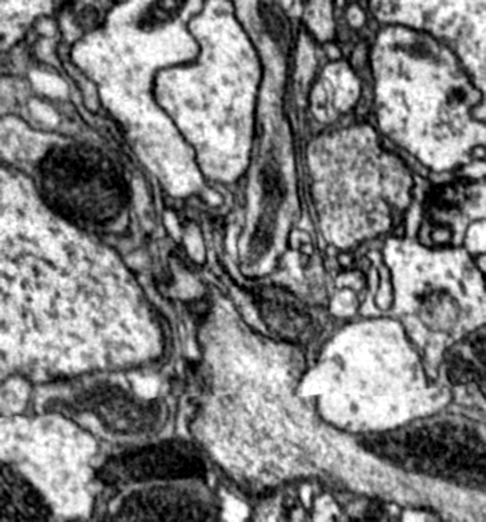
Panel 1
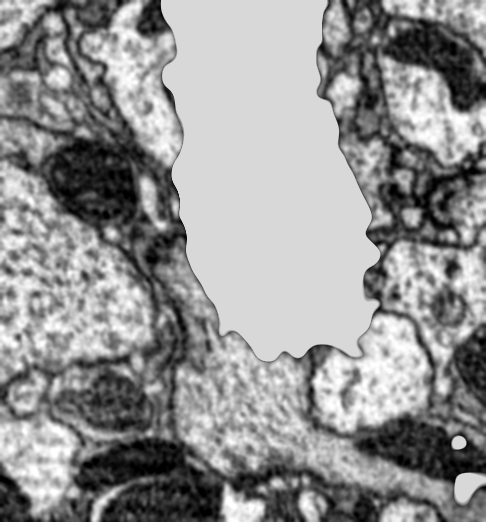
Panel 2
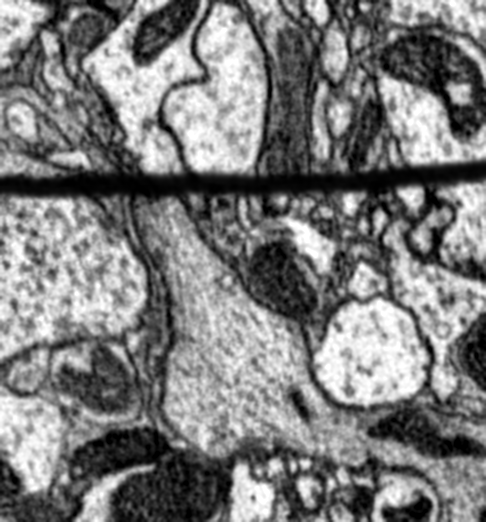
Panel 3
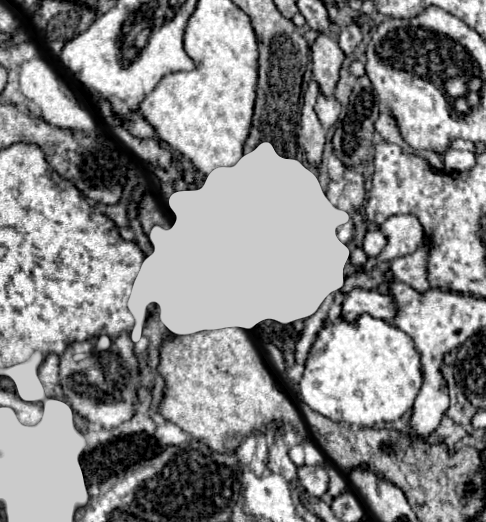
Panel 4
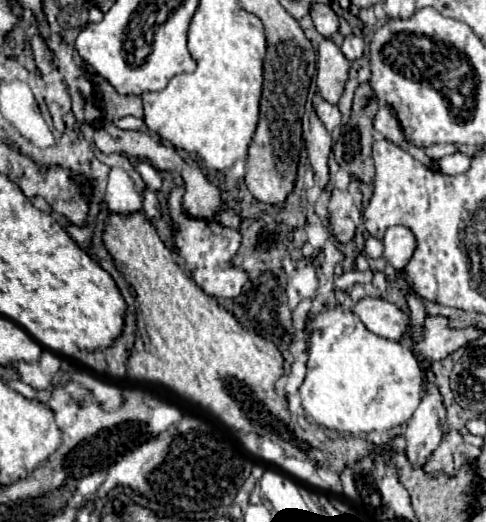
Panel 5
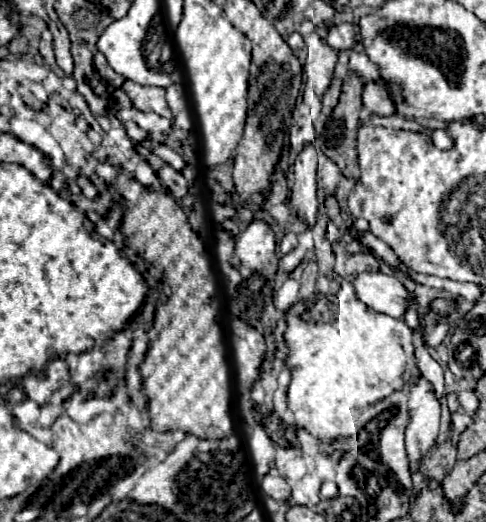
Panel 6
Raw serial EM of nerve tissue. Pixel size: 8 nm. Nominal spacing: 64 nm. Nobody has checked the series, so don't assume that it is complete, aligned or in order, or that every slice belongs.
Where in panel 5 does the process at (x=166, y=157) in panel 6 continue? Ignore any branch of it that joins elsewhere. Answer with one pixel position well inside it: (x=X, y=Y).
(x=154, y=182)

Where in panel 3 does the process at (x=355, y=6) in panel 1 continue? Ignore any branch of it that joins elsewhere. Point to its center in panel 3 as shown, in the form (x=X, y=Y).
(x=361, y=36)

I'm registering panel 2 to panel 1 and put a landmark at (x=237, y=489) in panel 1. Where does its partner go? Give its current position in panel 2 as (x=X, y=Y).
(x=226, y=491)

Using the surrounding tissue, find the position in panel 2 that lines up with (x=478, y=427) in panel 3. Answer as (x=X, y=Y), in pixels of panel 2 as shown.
(x=478, y=440)

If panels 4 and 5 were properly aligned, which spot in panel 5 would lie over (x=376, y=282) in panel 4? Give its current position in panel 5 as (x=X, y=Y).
(x=375, y=291)

